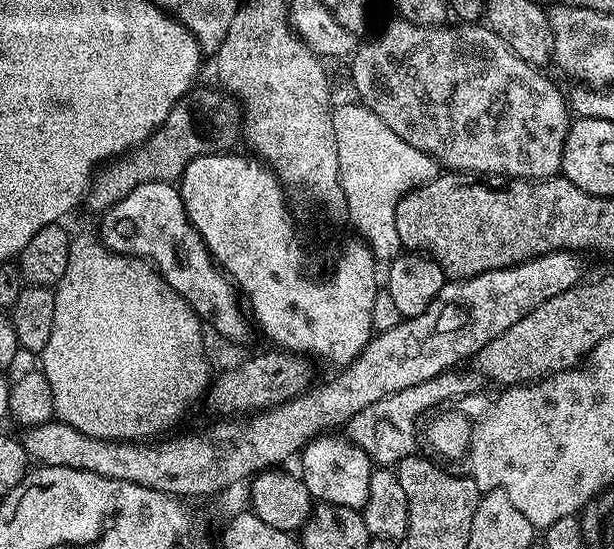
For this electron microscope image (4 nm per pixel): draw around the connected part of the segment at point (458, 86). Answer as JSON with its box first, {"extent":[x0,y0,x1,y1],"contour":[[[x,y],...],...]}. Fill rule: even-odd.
{"extent":[351,17,571,181],"contour":[[[393,17],[393,20],[378,33],[374,39],[369,39],[365,44],[358,46],[351,56],[353,62],[353,87],[357,90],[360,102],[366,112],[376,122],[387,125],[391,133],[398,135],[407,145],[415,145],[432,159],[436,159],[442,168],[453,173],[466,173],[465,171],[478,171],[478,176],[509,175],[513,181],[532,181],[534,179],[551,179],[560,172],[563,161],[563,145],[567,141],[567,133],[571,122],[571,112],[566,96],[545,75],[540,75],[538,68],[532,63],[523,61],[507,46],[488,25],[481,23],[461,23],[457,27],[450,25],[425,26],[413,24],[409,20]]]}

